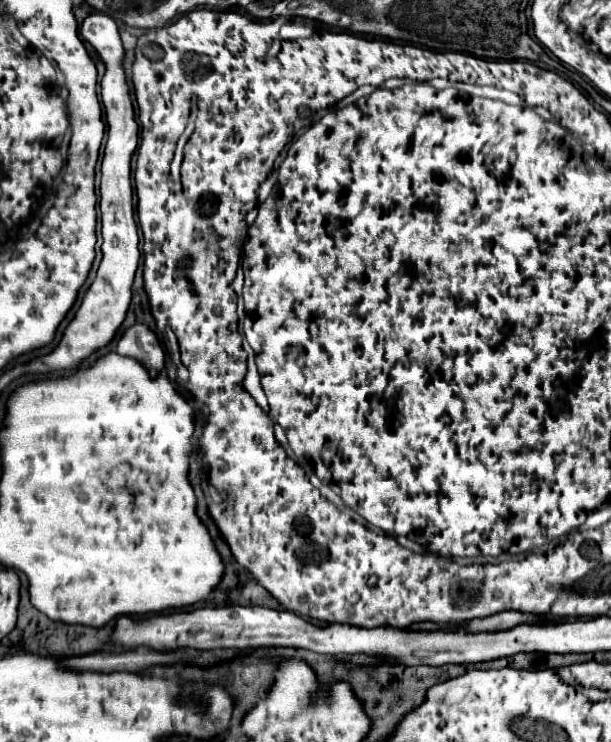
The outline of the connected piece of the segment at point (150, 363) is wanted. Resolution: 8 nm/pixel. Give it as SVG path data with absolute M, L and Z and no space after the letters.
M134 324L126 328L118 340L118 352L140 358L140 362L148 366L152 376L156 376L156 372L164 368L166 352L156 334L146 324Z

